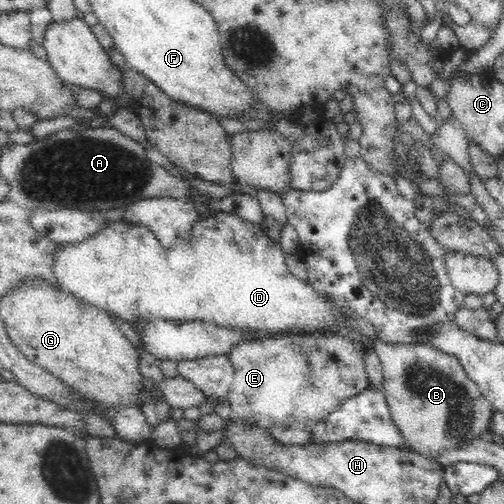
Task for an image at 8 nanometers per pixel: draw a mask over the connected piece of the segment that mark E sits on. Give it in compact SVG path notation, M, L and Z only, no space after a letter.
M281 334L280 336L266 336L265 338L257 340L246 340L242 344L235 345L228 353L230 362L234 367L234 380L225 398L226 402L230 405L231 413L229 418L230 420L236 418L246 419L250 423L265 429L270 428L271 424L275 424L276 426L284 426L284 428L287 429L300 428L300 430L306 430L306 428L310 428L315 424L313 421L314 419L325 417L340 403L350 397L356 396L367 387L367 384L370 382L368 382L368 377L365 371L364 354L365 352L362 352L362 348L356 348L354 343L347 342L346 339L331 336L310 336L309 334Z

